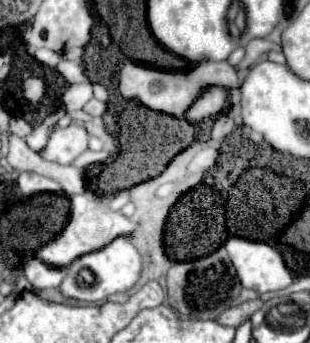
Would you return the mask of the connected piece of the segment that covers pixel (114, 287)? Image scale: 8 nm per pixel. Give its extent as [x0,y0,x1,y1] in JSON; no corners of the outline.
[59,237,141,303]

